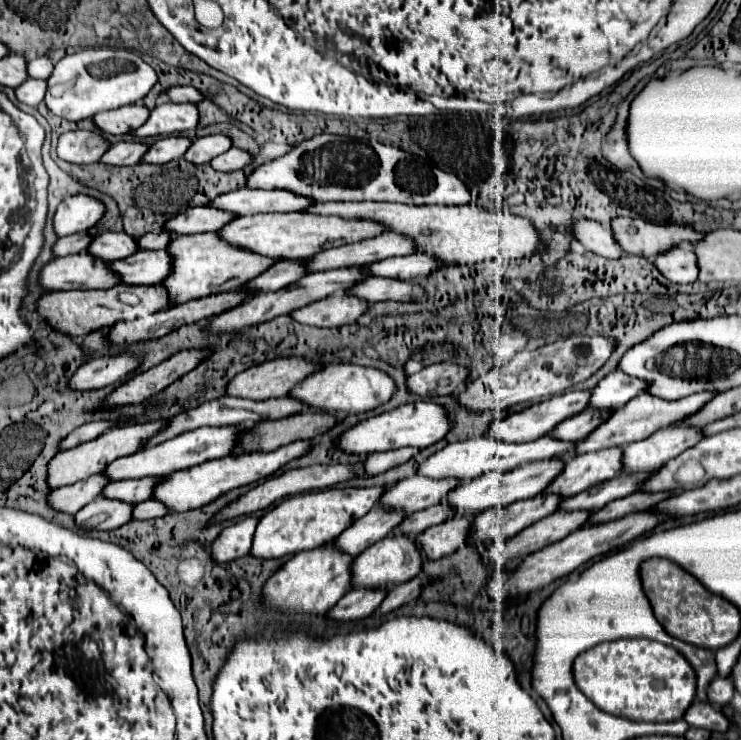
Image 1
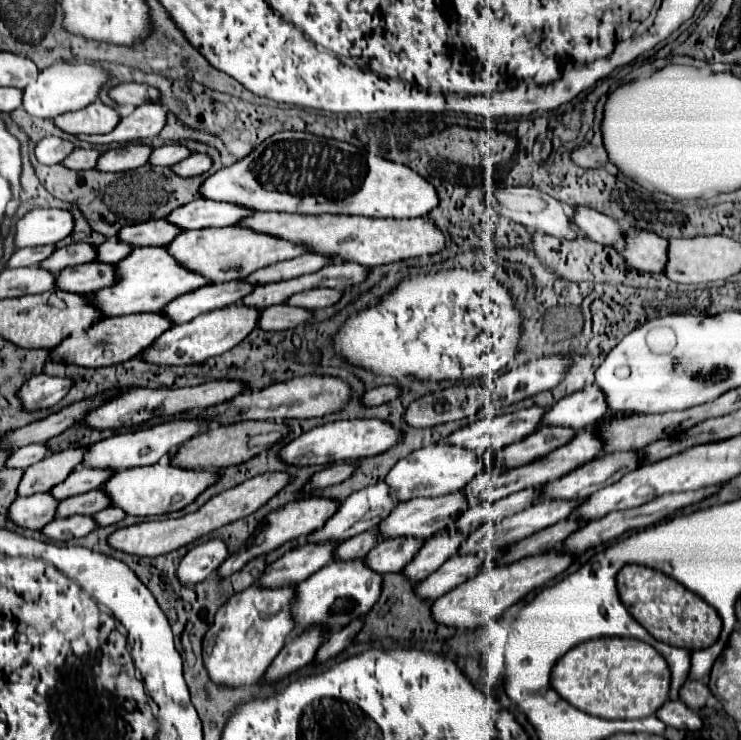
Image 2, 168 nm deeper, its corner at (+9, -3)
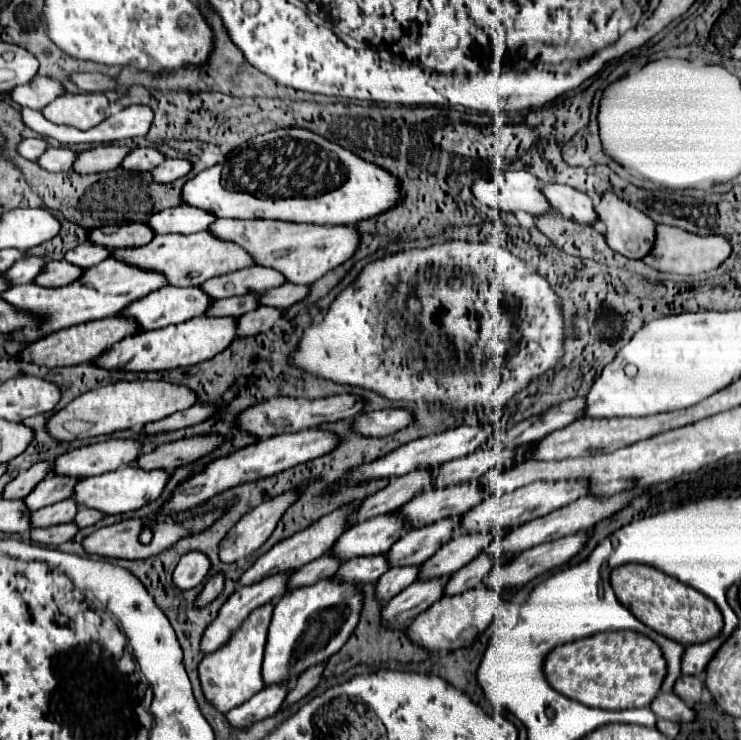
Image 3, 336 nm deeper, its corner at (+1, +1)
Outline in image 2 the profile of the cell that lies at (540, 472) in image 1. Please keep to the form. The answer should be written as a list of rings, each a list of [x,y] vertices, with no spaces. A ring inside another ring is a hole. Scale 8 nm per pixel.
[[[455,492],[455,494],[447,494],[441,498],[415,498],[409,502],[399,502],[393,508],[393,514],[389,514],[387,518],[383,518],[377,524],[377,532],[379,532],[379,540],[385,538],[397,538],[397,536],[413,536],[413,538],[429,538],[435,532],[443,530],[447,524],[451,524],[457,514],[461,514],[461,510],[467,510],[469,504],[465,500],[463,494]]]

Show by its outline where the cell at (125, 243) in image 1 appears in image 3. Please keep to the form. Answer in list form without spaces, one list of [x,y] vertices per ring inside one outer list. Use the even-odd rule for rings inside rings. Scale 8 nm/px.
[[[25,256],[21,258],[21,262],[13,264],[9,272],[9,278],[13,278],[13,282],[17,284],[29,284],[29,282],[35,282],[35,278],[41,274],[41,270],[45,268],[49,260],[43,258],[43,256]]]

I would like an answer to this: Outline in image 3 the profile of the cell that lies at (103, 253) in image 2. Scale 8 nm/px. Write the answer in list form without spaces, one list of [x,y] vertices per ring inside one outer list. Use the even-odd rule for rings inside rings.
[[[85,244],[85,246],[77,246],[77,248],[69,250],[69,254],[65,254],[65,260],[75,266],[89,268],[89,266],[95,266],[97,262],[103,262],[109,256],[111,256],[111,250],[107,250],[105,246]]]

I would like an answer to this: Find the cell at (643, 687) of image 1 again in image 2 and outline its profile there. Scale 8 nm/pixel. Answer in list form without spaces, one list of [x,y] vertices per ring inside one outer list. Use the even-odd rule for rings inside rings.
[[[597,638],[571,648],[551,670],[553,690],[569,704],[599,718],[645,718],[655,714],[669,692],[671,672],[665,658],[635,638]]]

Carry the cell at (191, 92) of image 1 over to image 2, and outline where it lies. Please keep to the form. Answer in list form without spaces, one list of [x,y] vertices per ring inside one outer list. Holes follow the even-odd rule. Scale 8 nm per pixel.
[[[117,84],[117,86],[109,86],[107,90],[109,98],[117,104],[133,104],[133,106],[141,106],[143,102],[157,102],[157,90],[153,90],[147,84]]]

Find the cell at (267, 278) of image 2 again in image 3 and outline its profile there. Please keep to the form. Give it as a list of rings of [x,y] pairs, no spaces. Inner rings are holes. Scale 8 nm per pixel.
[[[251,266],[251,268],[243,268],[243,270],[237,270],[237,272],[231,272],[231,274],[225,274],[225,276],[217,276],[217,278],[211,278],[209,282],[203,284],[203,290],[213,298],[229,298],[229,296],[239,296],[239,294],[247,294],[247,292],[267,292],[267,290],[273,290],[277,286],[283,286],[285,282],[285,276],[279,272],[279,270],[271,270],[267,266]]]

